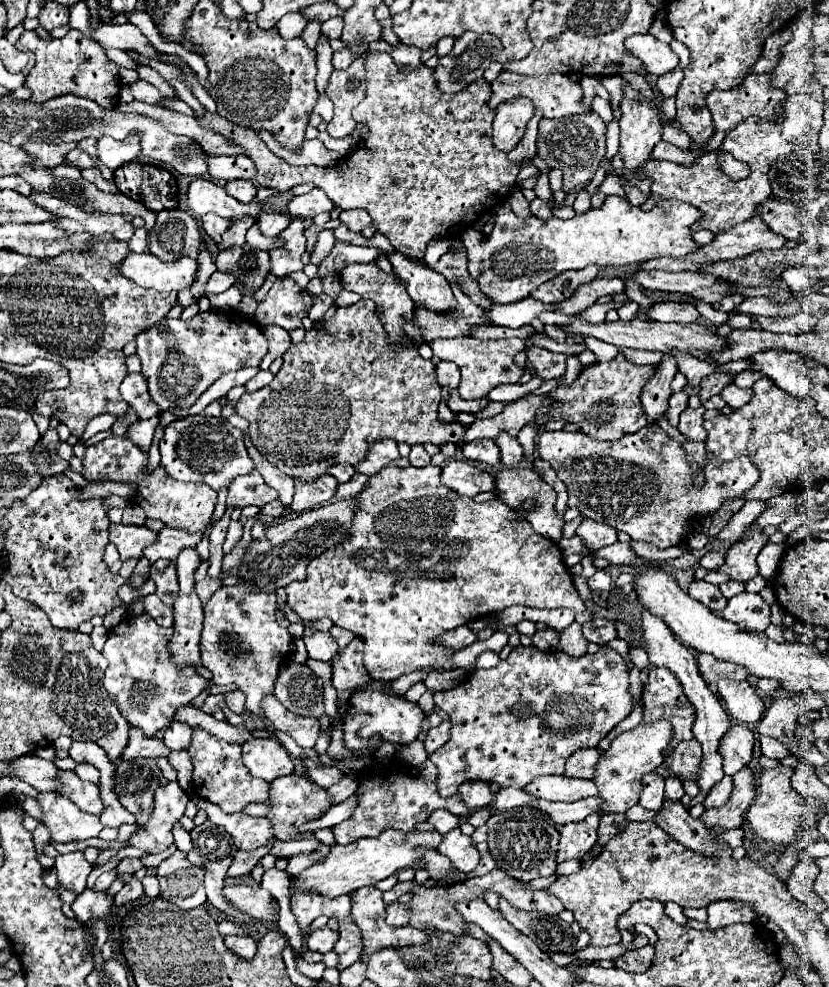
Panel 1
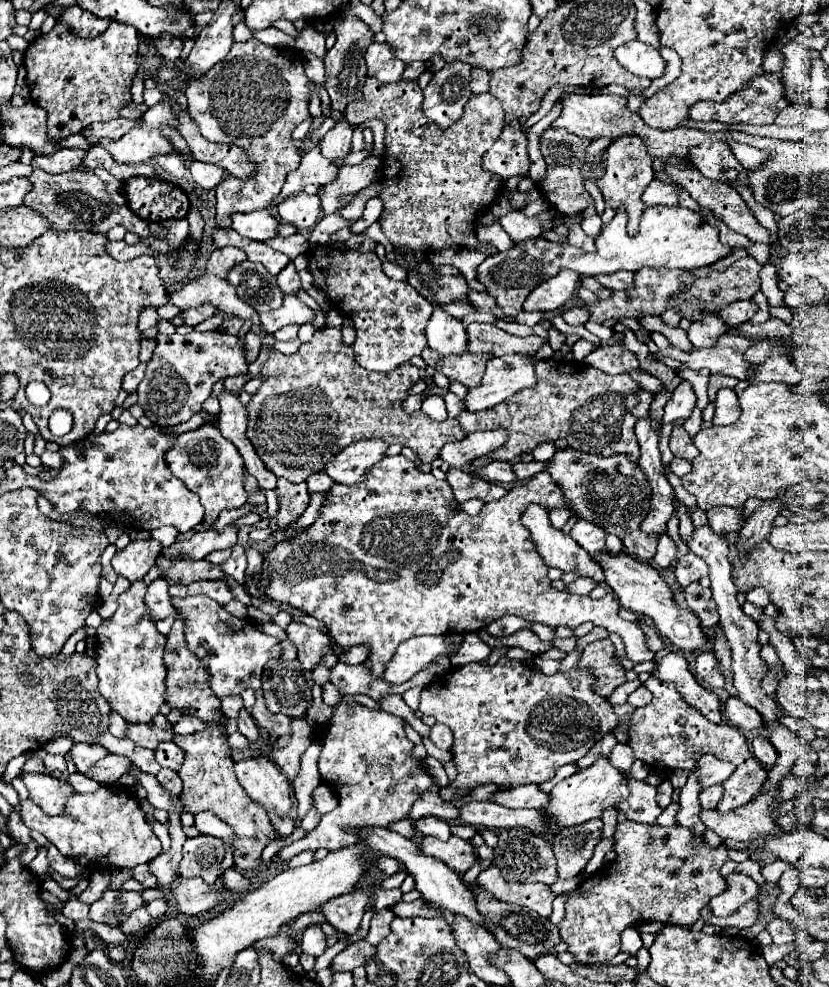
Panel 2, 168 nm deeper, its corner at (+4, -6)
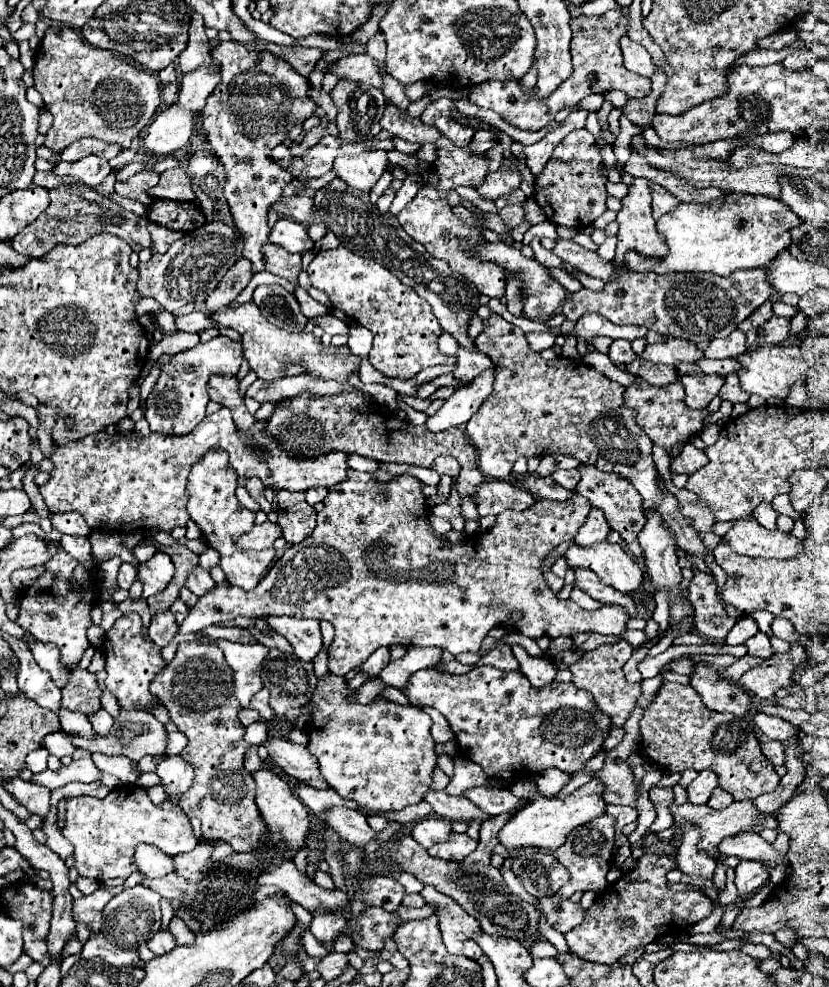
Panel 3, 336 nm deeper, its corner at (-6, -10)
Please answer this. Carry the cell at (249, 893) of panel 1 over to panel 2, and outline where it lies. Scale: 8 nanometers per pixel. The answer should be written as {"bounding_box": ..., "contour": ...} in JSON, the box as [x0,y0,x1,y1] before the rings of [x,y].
{"bounding_box":[172,877,224,915],"contour":[[[180,877],[172,885],[172,895],[178,903],[178,909],[184,915],[198,915],[210,909],[222,907],[224,897],[216,887],[210,887],[202,879],[184,879]]]}

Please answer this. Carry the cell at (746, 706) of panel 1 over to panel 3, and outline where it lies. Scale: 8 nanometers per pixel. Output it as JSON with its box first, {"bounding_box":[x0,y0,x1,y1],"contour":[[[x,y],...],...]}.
{"bounding_box":[754,713,800,743],"contour":[[[756,713],[756,715],[754,715],[754,723],[762,729],[764,735],[768,735],[770,739],[780,741],[780,743],[792,739],[794,735],[800,735],[800,729],[794,727],[792,723],[780,719],[780,717],[766,715],[766,713]]]}

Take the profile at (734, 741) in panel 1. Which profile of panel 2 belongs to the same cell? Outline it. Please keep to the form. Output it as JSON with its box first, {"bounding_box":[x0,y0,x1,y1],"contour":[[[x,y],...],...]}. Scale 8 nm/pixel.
{"bounding_box":[698,753,736,787],"contour":[[[706,753],[698,759],[698,767],[700,767],[700,785],[702,787],[724,783],[736,769],[732,763],[726,763],[724,759],[718,759],[716,755],[710,755],[710,753]]]}

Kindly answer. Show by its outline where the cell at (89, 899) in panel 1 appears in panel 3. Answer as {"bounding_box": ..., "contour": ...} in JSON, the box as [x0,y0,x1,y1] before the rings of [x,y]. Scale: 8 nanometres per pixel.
{"bounding_box":[102,885,160,951],"contour":[[[136,885],[132,889],[124,889],[102,911],[102,935],[126,951],[136,951],[140,945],[146,945],[154,933],[160,929],[160,895]]]}

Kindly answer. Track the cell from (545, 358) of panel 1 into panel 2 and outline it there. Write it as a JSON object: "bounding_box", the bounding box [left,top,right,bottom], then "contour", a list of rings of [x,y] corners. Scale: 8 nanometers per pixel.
{"bounding_box":[464,355,536,411],"contour":[[[530,355],[494,357],[488,361],[482,385],[468,391],[464,403],[468,411],[484,411],[532,385],[536,385],[536,369]]]}

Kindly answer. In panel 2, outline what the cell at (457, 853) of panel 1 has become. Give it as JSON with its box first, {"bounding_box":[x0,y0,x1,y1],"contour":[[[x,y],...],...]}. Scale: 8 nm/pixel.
{"bounding_box":[422,835,476,873],"contour":[[[452,835],[448,841],[440,841],[436,837],[424,837],[422,847],[424,853],[442,859],[456,873],[466,873],[476,861],[474,847],[456,835]]]}

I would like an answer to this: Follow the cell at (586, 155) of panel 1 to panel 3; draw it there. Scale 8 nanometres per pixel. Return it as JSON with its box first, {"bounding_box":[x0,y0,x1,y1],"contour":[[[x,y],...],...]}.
{"bounding_box":[534,129,606,229],"contour":[[[586,129],[572,131],[560,145],[556,145],[550,161],[544,165],[544,171],[536,175],[534,181],[534,201],[540,205],[548,221],[562,227],[584,229],[606,211],[606,179],[600,175],[598,165],[600,147]]]}

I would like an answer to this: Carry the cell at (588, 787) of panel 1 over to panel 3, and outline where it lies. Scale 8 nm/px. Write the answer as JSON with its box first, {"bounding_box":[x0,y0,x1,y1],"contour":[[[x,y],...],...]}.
{"bounding_box":[462,787,520,815],"contour":[[[472,787],[462,797],[472,801],[486,815],[500,815],[506,811],[514,811],[520,805],[520,799],[510,789],[498,789],[498,787]]]}

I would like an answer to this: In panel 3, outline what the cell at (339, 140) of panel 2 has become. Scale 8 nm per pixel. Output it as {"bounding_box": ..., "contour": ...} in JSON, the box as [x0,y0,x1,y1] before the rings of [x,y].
{"bounding_box":[334,151,388,195],"contour":[[[362,151],[350,157],[338,157],[334,161],[334,171],[340,179],[344,179],[350,187],[368,195],[380,175],[386,171],[388,157],[384,151]]]}

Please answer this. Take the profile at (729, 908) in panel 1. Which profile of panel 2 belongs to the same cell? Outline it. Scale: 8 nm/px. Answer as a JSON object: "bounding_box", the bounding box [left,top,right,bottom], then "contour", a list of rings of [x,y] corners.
{"bounding_box":[708,873,758,917],"contour":[[[732,873],[726,879],[728,879],[728,891],[724,891],[724,895],[710,899],[710,903],[708,903],[716,917],[730,917],[742,905],[746,905],[750,899],[754,899],[758,893],[756,881],[744,873]]]}

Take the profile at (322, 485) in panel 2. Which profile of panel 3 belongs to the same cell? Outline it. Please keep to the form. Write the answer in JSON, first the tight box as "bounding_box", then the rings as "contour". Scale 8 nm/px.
{"bounding_box":[306,487,326,505],"contour":[[[312,487],[312,489],[308,489],[306,491],[306,501],[310,503],[310,505],[316,505],[316,503],[322,503],[324,501],[324,497],[326,497],[326,487]]]}

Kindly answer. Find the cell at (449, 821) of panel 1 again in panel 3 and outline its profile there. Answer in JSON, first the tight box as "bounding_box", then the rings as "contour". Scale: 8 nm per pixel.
{"bounding_box":[410,817,452,849],"contour":[[[428,817],[428,819],[416,821],[416,823],[412,825],[412,829],[410,829],[410,835],[412,835],[412,839],[416,839],[424,849],[430,849],[434,843],[446,841],[450,831],[452,831],[450,821]]]}

